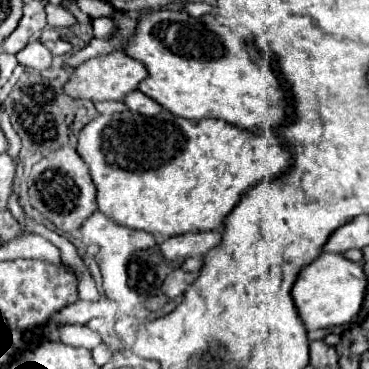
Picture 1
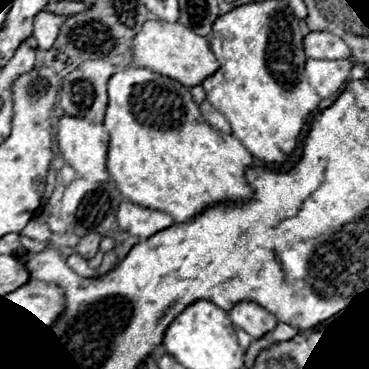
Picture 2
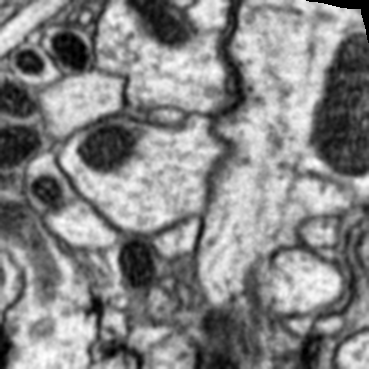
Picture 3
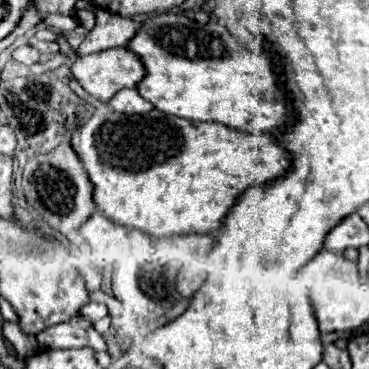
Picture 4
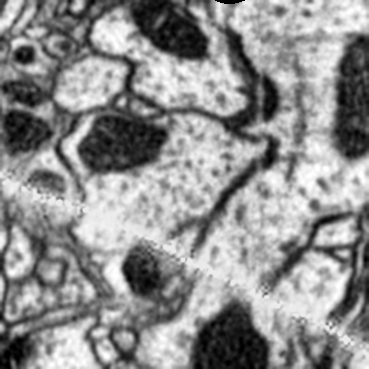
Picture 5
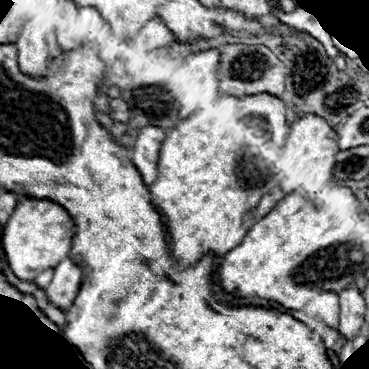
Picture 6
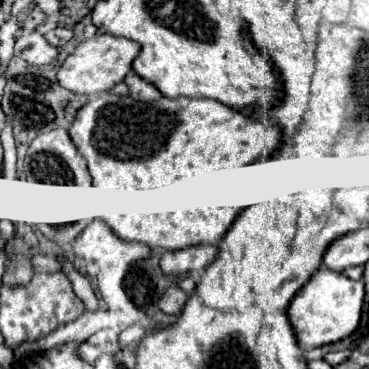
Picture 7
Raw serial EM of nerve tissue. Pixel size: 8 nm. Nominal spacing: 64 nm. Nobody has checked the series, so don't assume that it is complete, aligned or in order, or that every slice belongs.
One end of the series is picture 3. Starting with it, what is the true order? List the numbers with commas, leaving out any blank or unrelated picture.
3, 2, 6, 5, 7, 1, 4

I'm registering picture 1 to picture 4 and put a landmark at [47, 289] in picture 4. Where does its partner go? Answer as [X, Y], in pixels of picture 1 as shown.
[38, 290]

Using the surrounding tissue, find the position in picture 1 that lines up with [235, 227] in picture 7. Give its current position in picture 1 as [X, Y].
[233, 210]

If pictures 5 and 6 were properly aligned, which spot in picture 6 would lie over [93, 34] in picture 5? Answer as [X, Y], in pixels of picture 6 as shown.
[347, 196]

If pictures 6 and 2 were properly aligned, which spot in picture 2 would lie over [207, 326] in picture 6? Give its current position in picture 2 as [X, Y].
[323, 191]

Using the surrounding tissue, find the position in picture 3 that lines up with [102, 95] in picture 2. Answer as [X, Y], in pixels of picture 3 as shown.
[63, 178]

